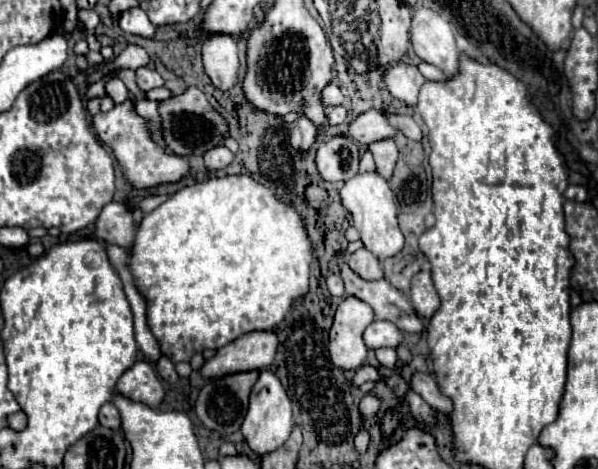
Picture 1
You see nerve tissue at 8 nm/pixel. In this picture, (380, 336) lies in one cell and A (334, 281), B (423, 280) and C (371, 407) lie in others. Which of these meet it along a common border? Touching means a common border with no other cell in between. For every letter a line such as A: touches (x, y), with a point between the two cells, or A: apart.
A: apart
B: apart
C: apart

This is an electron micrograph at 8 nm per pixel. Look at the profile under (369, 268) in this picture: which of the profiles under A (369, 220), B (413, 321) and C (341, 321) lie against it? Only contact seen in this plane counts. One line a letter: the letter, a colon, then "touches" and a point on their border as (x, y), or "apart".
A: touches (372, 253)
B: touches (357, 273)
C: apart

